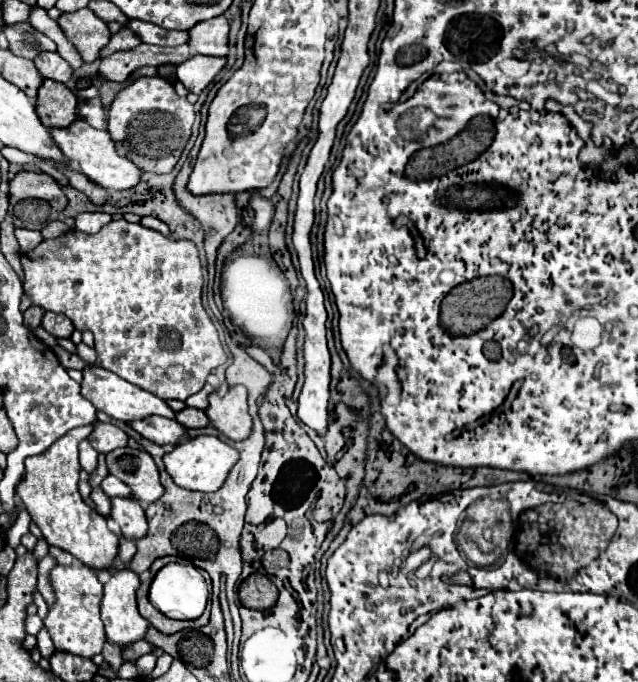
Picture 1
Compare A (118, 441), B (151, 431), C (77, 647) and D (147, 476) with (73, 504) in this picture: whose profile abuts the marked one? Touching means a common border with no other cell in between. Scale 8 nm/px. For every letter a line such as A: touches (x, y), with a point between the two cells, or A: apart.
A: touches (92, 431)
B: apart
C: touches (85, 565)
D: apart

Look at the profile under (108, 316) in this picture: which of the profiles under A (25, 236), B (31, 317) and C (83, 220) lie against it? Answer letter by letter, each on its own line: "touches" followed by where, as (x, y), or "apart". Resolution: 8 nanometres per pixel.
A: touches (33, 248)
B: touches (39, 306)
C: touches (94, 233)

